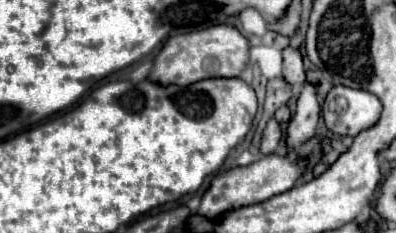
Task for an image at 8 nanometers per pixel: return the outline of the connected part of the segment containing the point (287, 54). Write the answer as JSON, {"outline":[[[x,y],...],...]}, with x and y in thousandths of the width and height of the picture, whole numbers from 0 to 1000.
{"outline":[[[727,197],[727,206],[712,215],[712,335],[727,361],[763,361],[763,352],[773,352],[773,300],[768,300],[758,206]]]}

